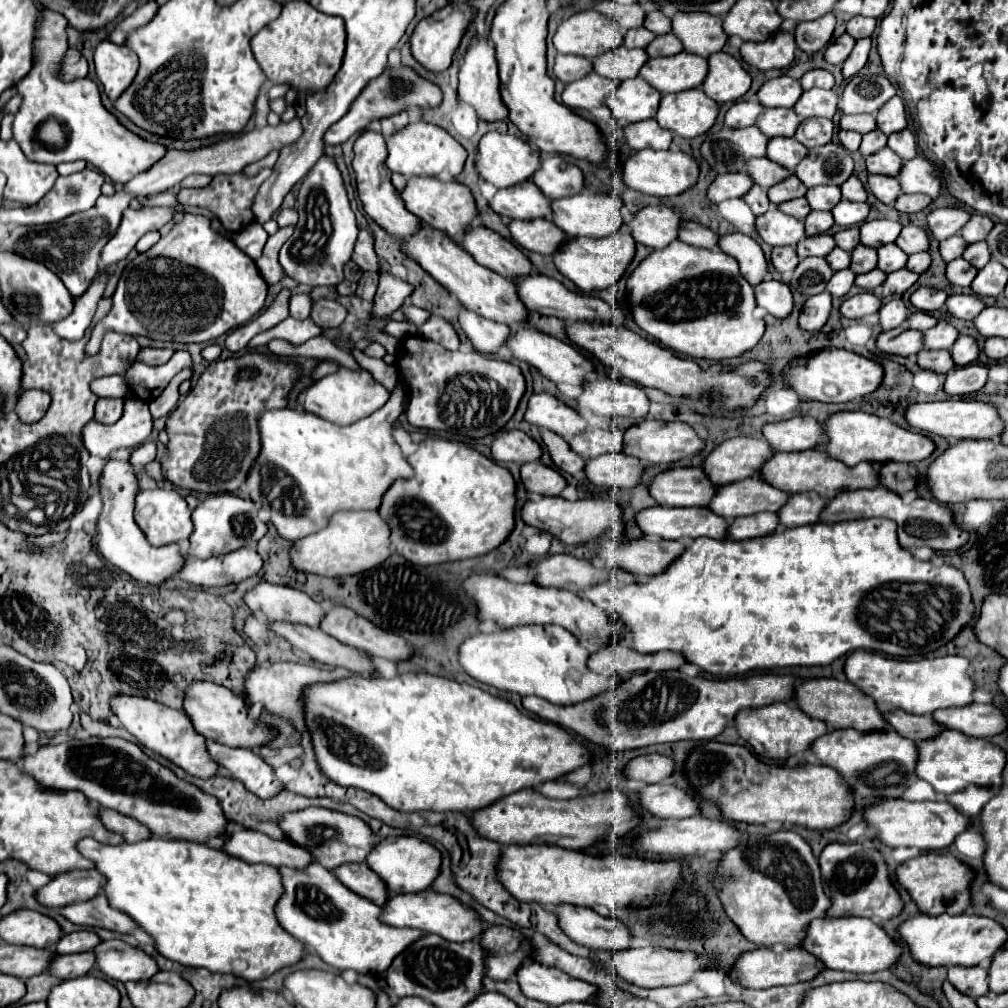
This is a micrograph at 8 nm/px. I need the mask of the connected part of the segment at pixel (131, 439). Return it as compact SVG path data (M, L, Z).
M128 396L124 402L124 414L116 424L88 422L84 432L84 446L90 454L108 458L120 448L136 448L152 436L152 416L148 404L136 396Z

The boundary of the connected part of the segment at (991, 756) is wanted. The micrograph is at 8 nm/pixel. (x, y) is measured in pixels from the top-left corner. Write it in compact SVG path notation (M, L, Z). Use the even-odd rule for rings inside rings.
M946 728L928 740L920 740L916 744L916 750L918 750L916 776L932 784L936 792L944 792L944 794L964 790L972 784L996 786L996 782L1000 784L1000 780L996 778L1000 778L1002 768L1006 764L1006 756L996 744L984 738L970 738L970 736L964 736L962 732L946 730Z

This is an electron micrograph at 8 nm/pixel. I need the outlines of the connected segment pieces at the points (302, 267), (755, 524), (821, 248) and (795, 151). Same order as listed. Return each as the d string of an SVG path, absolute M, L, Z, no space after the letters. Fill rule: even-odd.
M322 156L312 166L312 170L300 186L300 194L296 200L300 220L296 224L292 238L280 250L280 266L284 268L286 276L300 284L336 286L344 278L344 264L352 258L358 226L346 196L340 170L336 168L332 158Z
M758 512L758 514L750 514L750 516L740 516L728 524L728 536L734 540L764 536L774 530L776 530L774 512Z
M826 232L826 234L818 234L818 236L802 238L802 240L796 244L796 254L798 254L798 258L826 256L834 246L836 246L836 244L834 244L832 236Z
M770 138L766 148L766 158L794 172L796 164L806 156L806 152L808 148L794 138Z

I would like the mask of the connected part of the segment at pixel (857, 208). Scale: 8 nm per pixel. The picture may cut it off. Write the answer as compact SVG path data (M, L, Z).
M840 200L830 212L834 216L834 224L842 226L842 228L850 228L850 226L858 226L866 220L868 216L868 204L860 204L860 202L850 202L850 200Z

